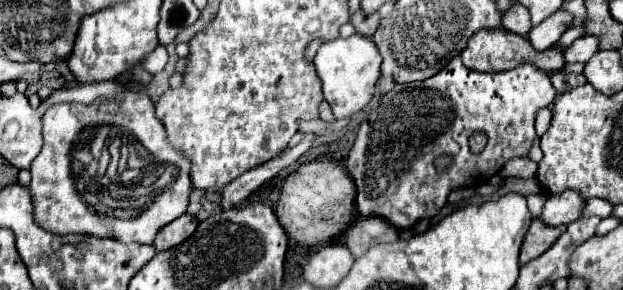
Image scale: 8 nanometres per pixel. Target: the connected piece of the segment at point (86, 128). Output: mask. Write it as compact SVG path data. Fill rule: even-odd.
M125 90L111 100L91 104L53 104L41 118L43 146L31 164L31 202L35 222L53 234L87 234L113 238L119 242L151 244L155 234L181 214L189 204L193 190L189 178L189 160L165 142L165 128L155 114L155 106L145 92ZM121 150L131 150L131 162L125 164ZM101 156L109 156L107 168L101 168Z

